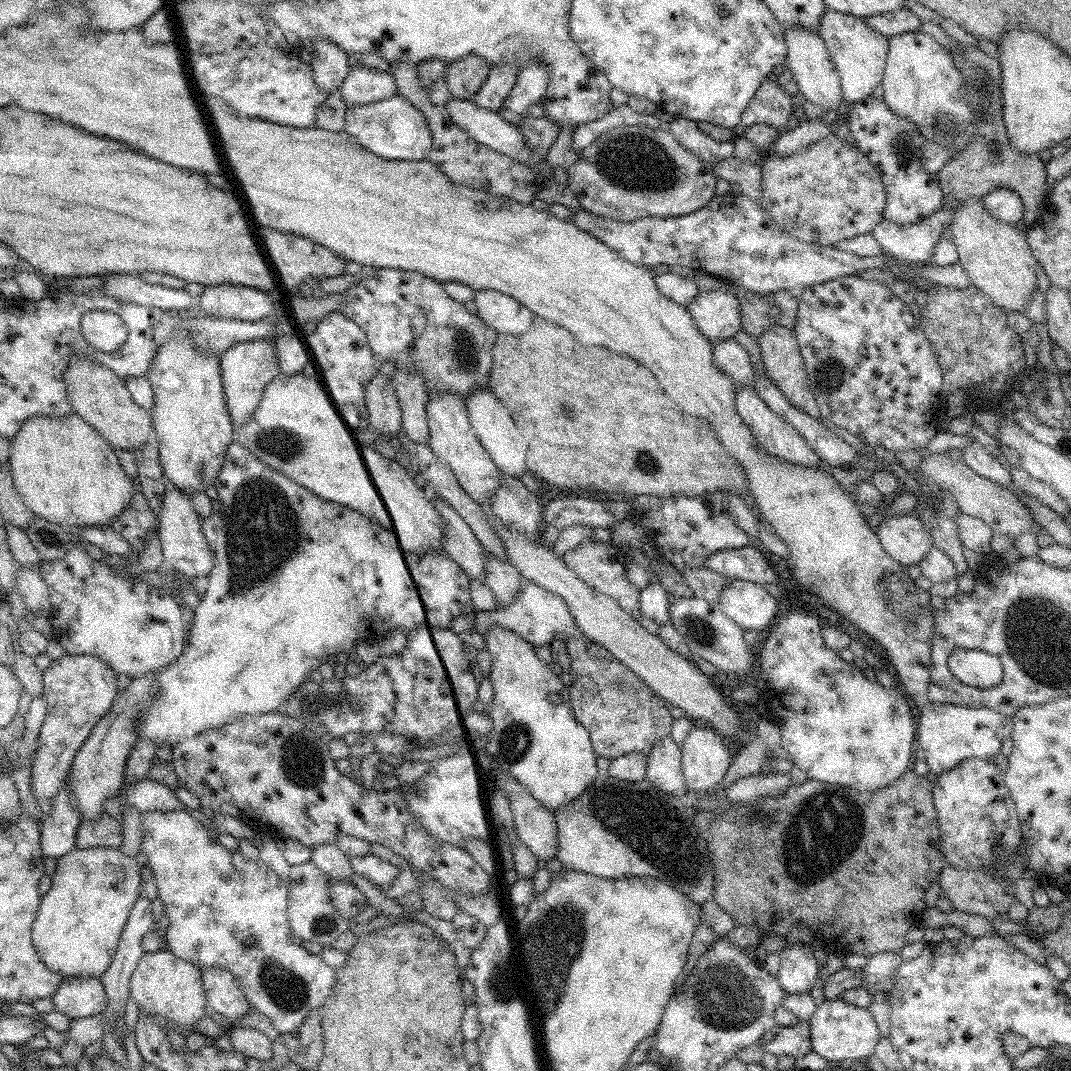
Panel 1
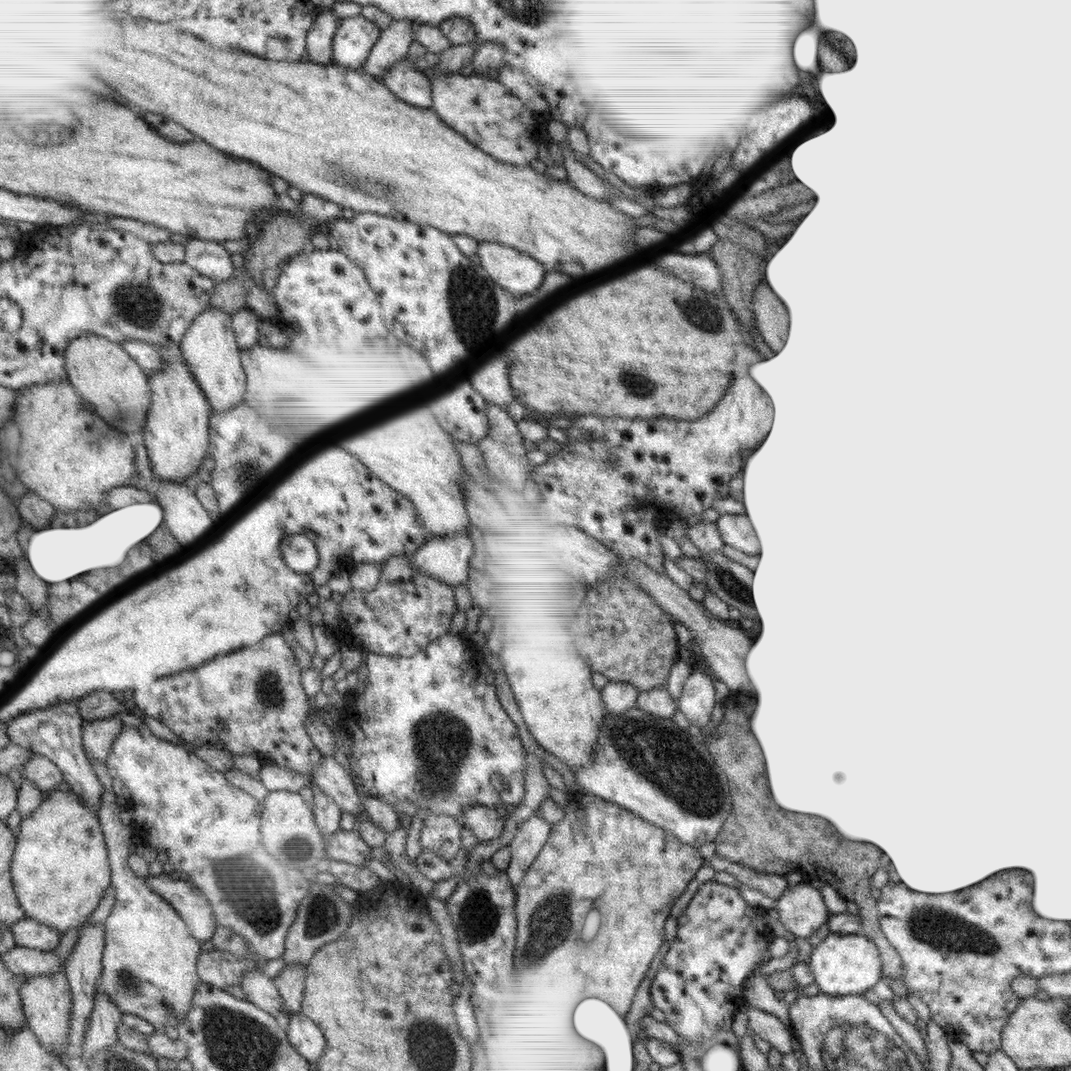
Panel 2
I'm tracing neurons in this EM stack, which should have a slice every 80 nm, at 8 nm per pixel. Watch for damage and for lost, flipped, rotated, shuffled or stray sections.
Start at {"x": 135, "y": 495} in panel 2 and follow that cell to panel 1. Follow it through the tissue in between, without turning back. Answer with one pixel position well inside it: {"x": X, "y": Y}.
{"x": 111, "y": 542}

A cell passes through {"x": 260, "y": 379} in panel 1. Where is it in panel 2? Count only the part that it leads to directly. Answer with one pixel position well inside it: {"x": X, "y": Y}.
{"x": 214, "y": 356}

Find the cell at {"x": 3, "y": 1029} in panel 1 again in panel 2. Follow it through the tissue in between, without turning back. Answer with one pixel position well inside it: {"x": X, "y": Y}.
{"x": 26, "y": 963}

